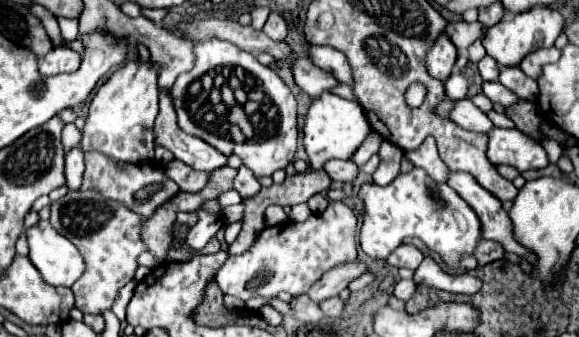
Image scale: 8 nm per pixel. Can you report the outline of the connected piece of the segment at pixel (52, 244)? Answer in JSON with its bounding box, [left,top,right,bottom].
[27,221,83,287]

